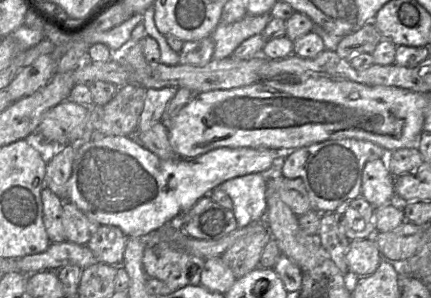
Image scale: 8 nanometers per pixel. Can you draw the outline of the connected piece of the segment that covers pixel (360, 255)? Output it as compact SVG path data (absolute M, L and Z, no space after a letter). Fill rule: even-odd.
M371 238L350 241L345 259L352 277L373 274L382 261L382 254Z

